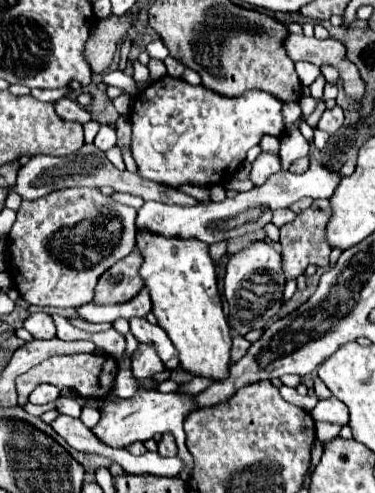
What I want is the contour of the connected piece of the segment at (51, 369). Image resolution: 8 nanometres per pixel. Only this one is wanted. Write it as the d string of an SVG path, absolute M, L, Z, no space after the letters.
M75 354L75 356L53 356L41 362L41 366L35 366L33 370L21 374L17 378L17 394L19 394L19 406L25 406L29 402L29 394L39 386L39 384L53 384L59 390L71 388L77 396L81 398L91 398L91 400L103 400L111 394L115 386L115 376L117 376L117 362L111 354Z

